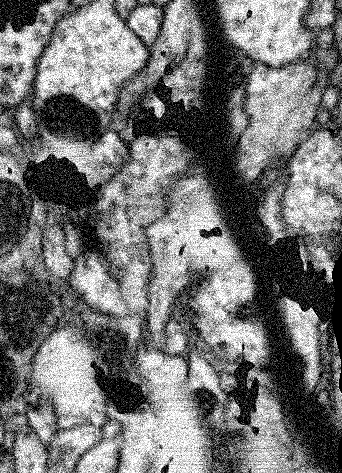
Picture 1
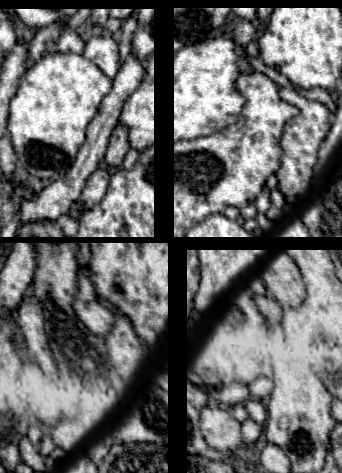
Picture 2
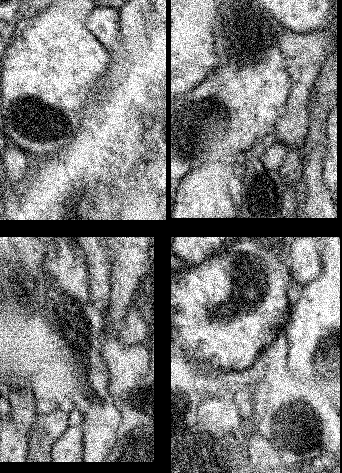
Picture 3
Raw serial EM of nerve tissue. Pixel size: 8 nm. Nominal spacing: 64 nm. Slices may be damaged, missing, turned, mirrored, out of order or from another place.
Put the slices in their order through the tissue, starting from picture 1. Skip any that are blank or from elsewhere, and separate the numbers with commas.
1, 3, 2

